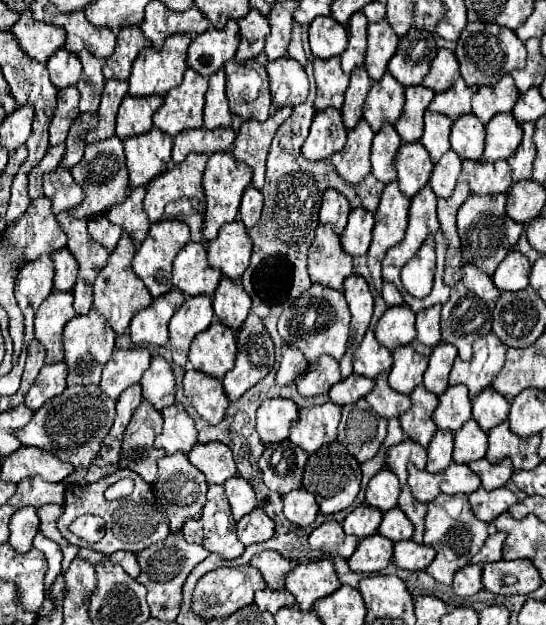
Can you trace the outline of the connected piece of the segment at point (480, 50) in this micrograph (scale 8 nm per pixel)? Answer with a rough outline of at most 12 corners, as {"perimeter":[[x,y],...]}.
{"perimeter":[[469,22],[455,56],[469,86],[525,66],[505,26]]}

